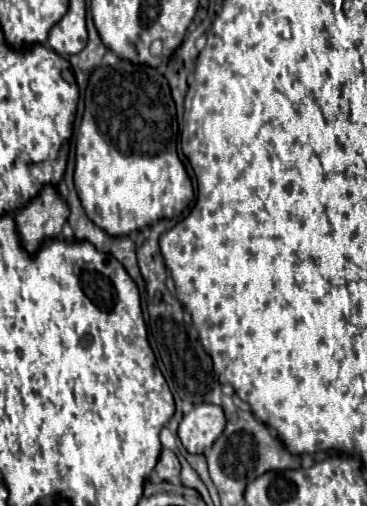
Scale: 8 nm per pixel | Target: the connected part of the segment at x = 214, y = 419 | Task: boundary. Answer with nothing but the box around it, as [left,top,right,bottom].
[179,402,225,454]

